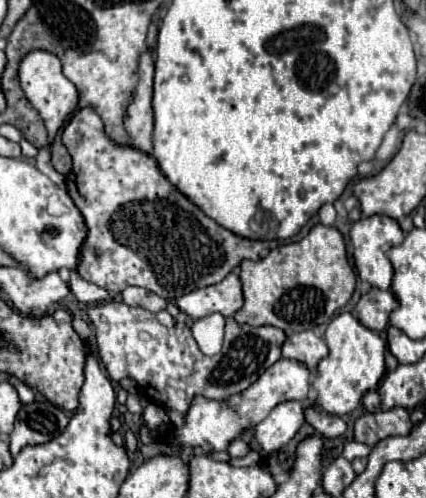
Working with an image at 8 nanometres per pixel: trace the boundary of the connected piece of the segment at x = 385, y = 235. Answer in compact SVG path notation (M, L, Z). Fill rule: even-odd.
M378 214L378 216L364 216L358 222L352 224L350 228L350 240L354 244L354 264L356 270L360 274L362 280L370 282L376 288L388 290L392 284L392 276L394 276L394 268L392 262L388 260L388 250L398 246L404 240L404 232L398 224L398 220L386 216L386 214Z

